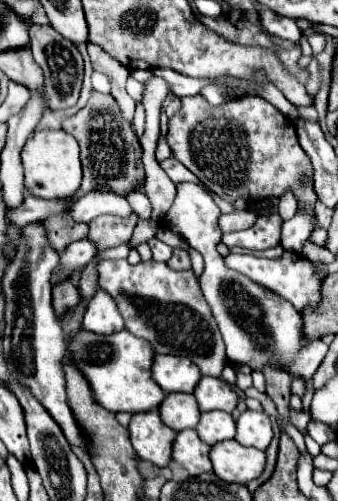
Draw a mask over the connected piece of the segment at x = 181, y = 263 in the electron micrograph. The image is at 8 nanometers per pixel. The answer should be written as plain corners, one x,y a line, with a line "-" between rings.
173,249
173,257
167,261
167,265
171,269
189,269
191,263
189,263
189,253
185,249

